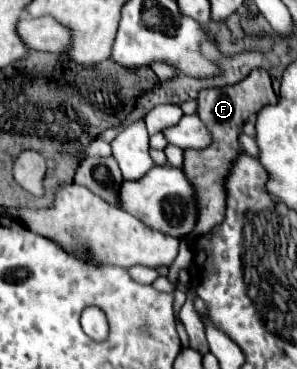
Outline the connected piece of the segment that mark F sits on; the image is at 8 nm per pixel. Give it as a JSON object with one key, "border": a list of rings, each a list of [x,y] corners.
{"border":[[[255,68],[247,78],[233,86],[225,88],[205,88],[197,96],[197,114],[201,122],[211,132],[211,144],[203,150],[185,150],[183,172],[193,184],[193,192],[197,192],[197,228],[193,234],[207,234],[213,226],[221,224],[225,218],[225,188],[223,178],[229,172],[233,158],[239,154],[239,130],[251,112],[259,112],[265,104],[275,104],[277,96],[271,86],[269,72],[263,68]]]}

